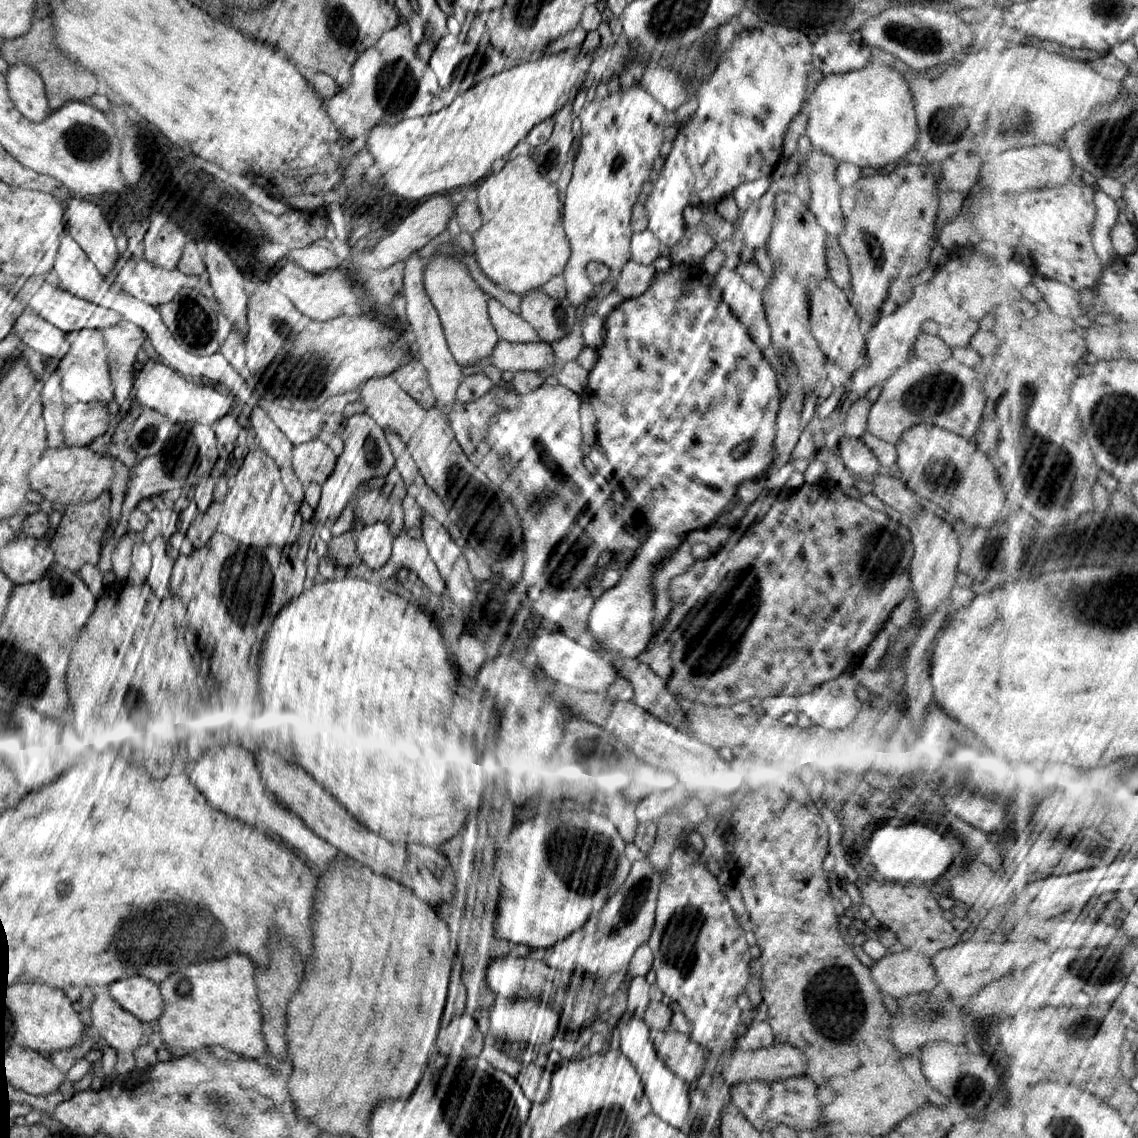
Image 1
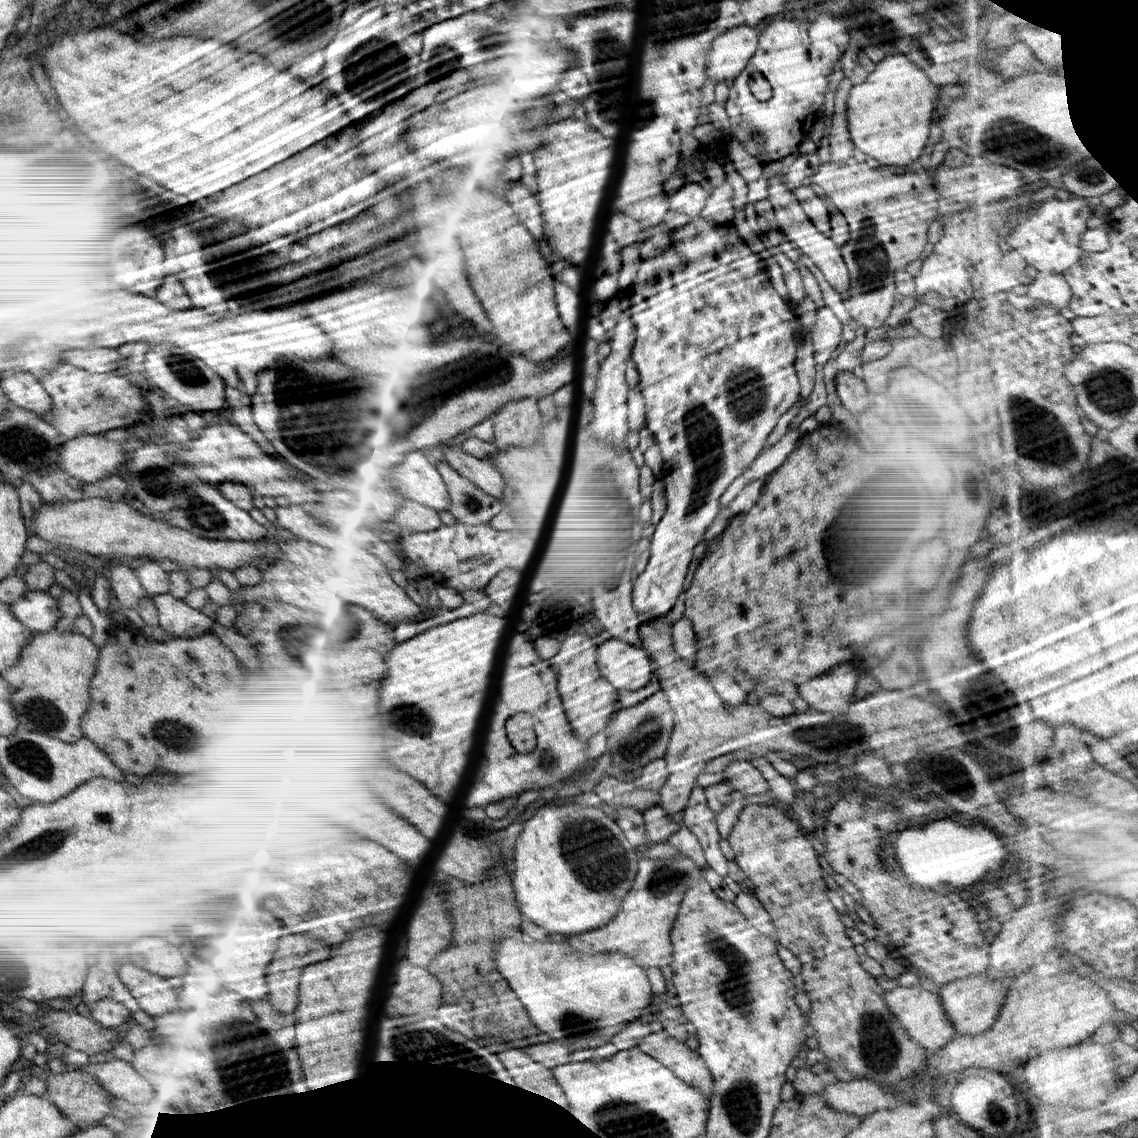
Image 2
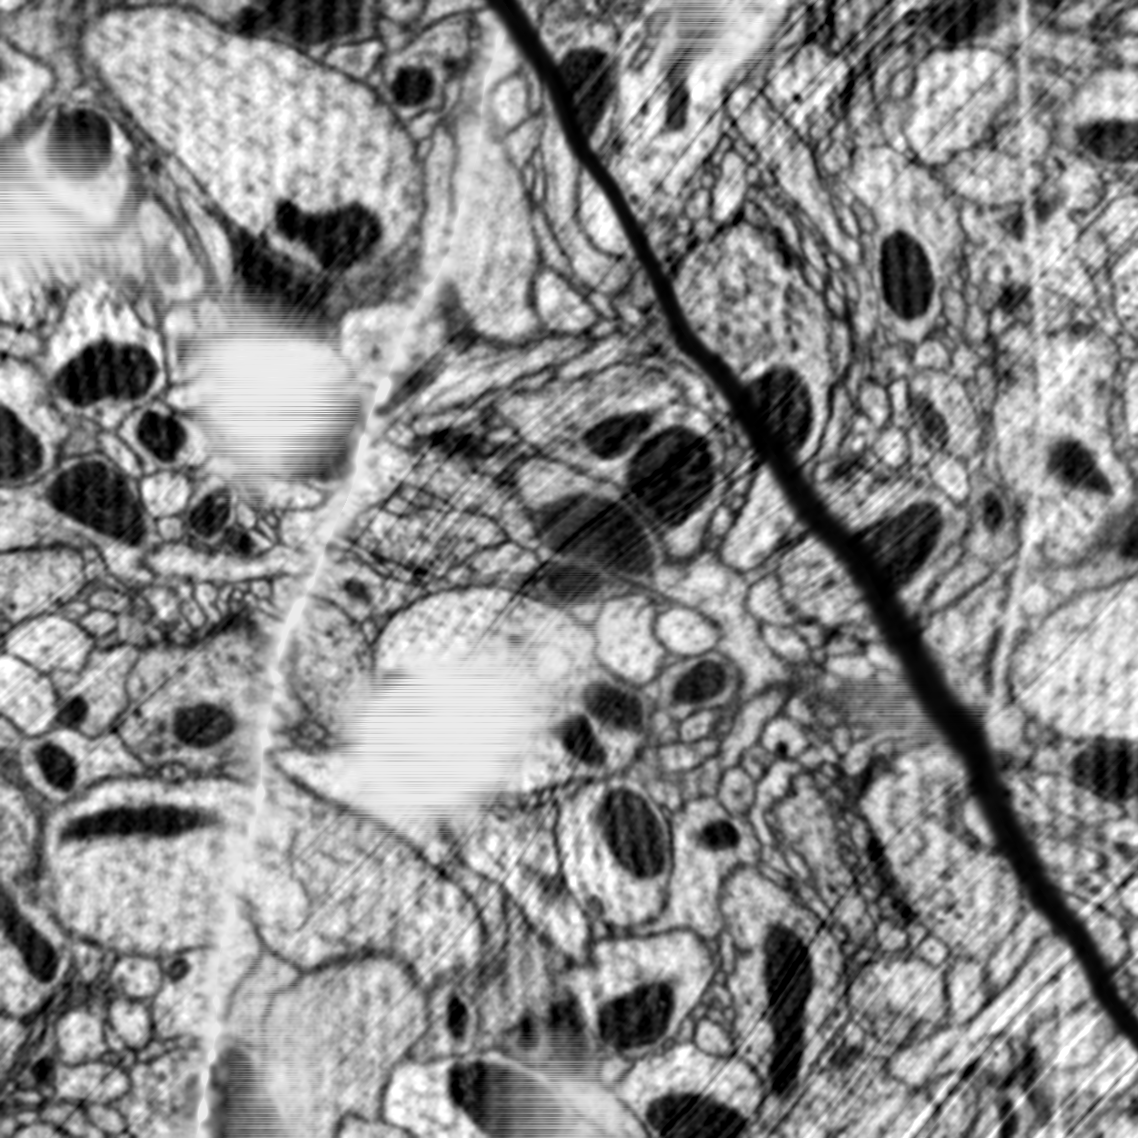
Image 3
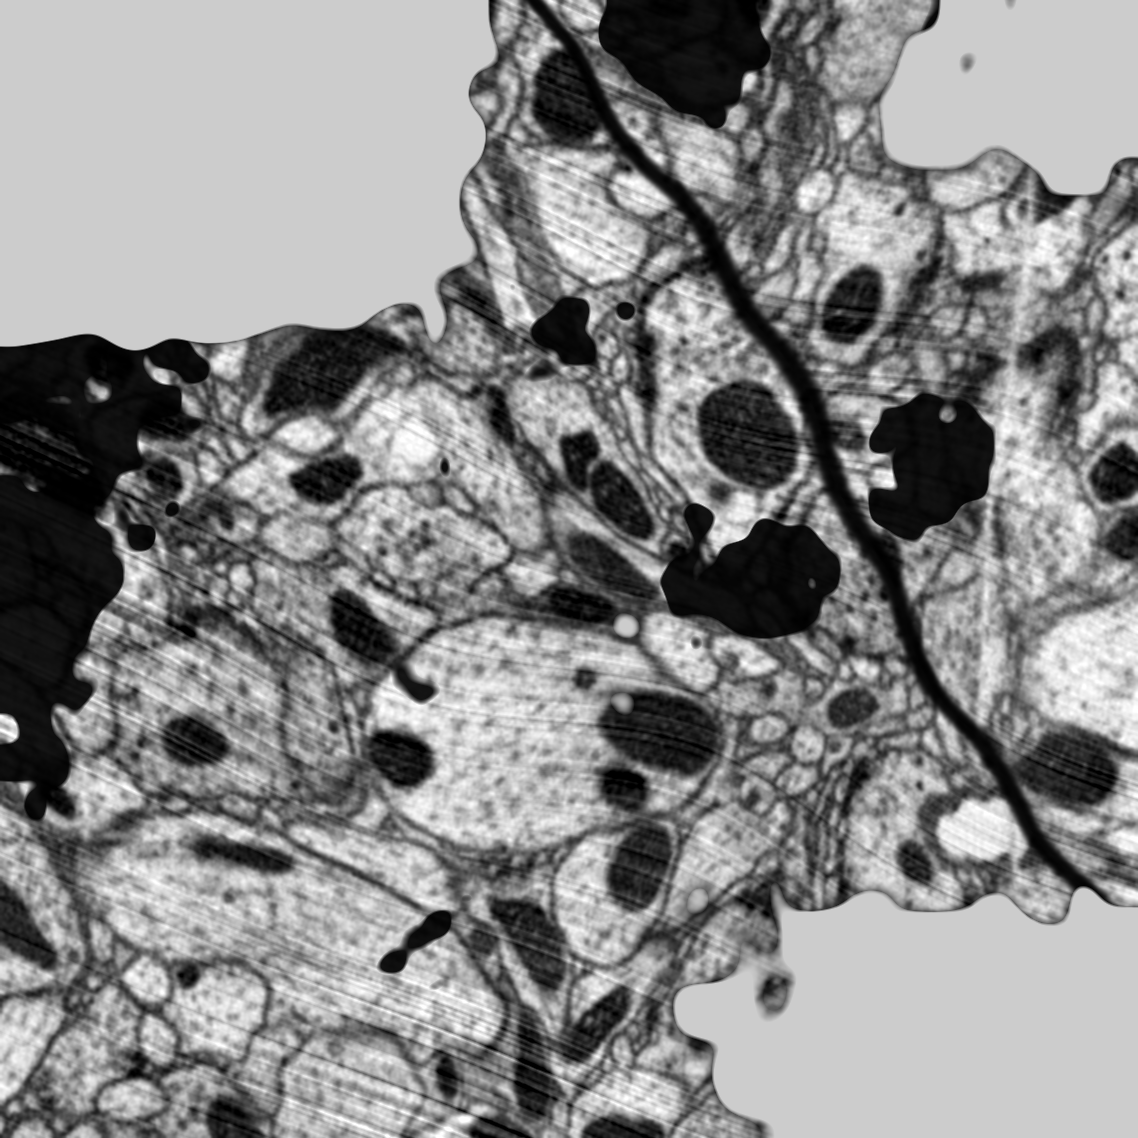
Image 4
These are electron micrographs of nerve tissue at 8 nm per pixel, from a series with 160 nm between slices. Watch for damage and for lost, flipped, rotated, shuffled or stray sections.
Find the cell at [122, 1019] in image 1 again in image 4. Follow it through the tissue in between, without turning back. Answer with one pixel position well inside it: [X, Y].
[158, 1043]

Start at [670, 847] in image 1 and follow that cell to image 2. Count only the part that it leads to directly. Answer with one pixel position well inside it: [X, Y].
[702, 724]

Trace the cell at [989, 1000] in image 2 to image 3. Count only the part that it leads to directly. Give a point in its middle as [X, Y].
[965, 999]

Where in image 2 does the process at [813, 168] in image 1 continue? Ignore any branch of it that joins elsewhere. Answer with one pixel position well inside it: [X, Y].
[841, 144]

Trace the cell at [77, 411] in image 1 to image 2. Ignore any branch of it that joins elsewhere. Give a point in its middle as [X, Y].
[86, 458]

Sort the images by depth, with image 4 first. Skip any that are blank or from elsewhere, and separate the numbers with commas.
4, 3, 2, 1

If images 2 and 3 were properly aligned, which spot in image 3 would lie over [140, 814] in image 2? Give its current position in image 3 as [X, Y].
[136, 807]

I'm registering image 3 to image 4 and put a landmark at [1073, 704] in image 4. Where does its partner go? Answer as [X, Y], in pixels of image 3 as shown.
[1108, 699]

